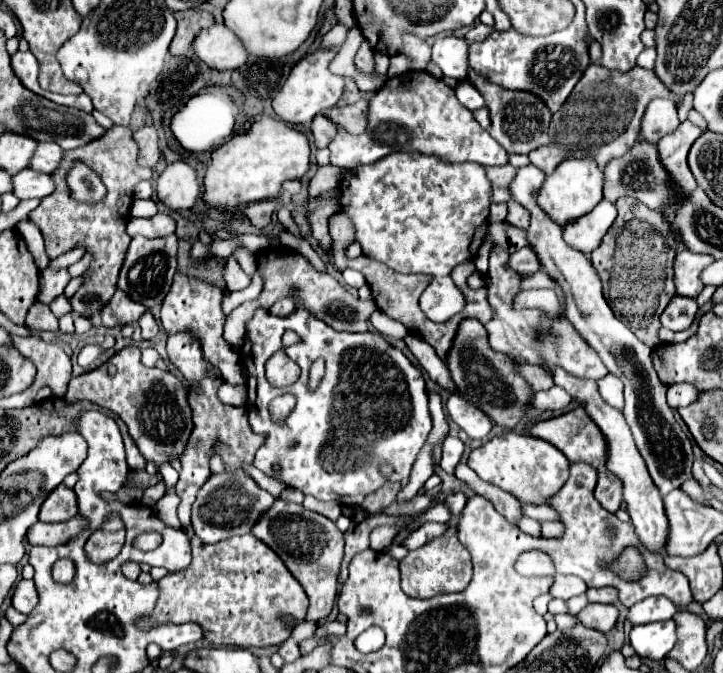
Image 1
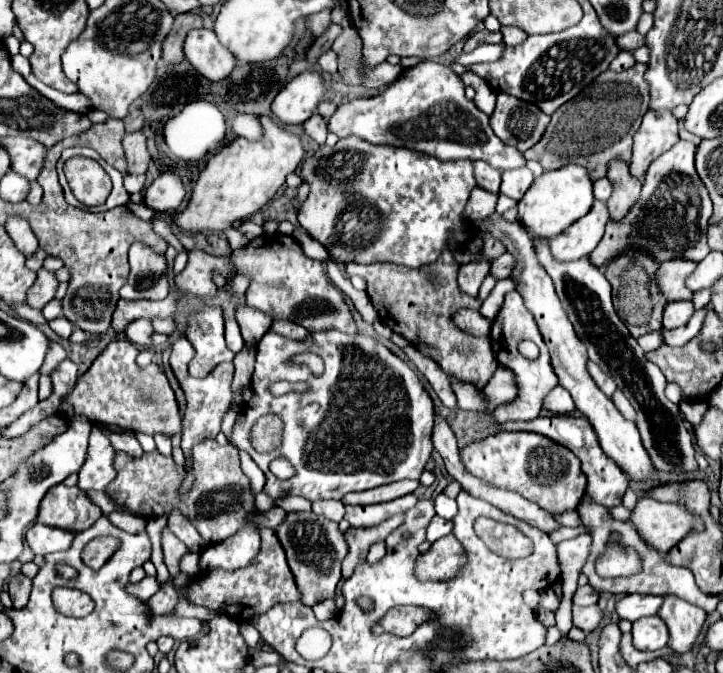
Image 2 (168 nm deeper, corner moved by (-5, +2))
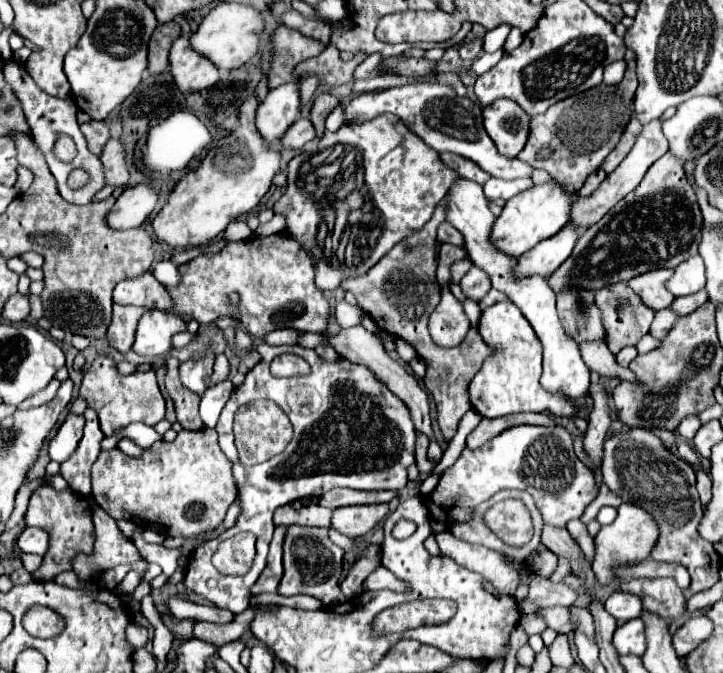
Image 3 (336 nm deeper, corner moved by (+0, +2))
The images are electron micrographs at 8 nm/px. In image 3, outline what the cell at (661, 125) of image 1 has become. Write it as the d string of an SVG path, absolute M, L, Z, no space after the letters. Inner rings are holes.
M653 120L653 122L645 124L643 132L637 136L637 142L635 142L633 150L627 154L627 158L611 174L607 174L603 184L591 196L585 196L585 198L577 196L575 204L571 206L571 220L569 220L569 224L573 224L575 228L589 228L591 224L599 222L619 200L623 200L631 190L637 188L639 180L643 180L643 176L649 170L649 166L655 160L659 160L667 150L669 150L667 148L667 140L665 140L665 136L661 132L661 120Z

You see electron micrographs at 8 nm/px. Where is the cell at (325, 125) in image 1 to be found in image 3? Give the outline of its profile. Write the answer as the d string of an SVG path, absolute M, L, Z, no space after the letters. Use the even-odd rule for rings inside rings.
M299 118L299 120L295 120L295 124L291 124L291 128L285 132L285 136L281 138L281 144L283 144L283 148L299 150L299 148L303 148L307 142L311 142L313 138L315 138L315 128L313 128L311 120Z

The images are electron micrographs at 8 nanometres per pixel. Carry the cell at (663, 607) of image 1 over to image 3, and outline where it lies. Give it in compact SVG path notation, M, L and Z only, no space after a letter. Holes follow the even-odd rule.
M613 592L605 600L605 610L617 620L617 622L629 622L633 618L641 616L643 604L639 596L629 594L629 592Z

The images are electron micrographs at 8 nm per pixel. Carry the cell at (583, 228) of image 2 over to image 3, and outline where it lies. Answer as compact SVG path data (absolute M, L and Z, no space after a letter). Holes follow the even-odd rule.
M563 228L555 236L539 242L531 252L525 252L523 256L517 258L517 264L513 268L515 278L523 276L543 276L547 278L553 274L573 252L573 246L579 238L581 230L579 228Z

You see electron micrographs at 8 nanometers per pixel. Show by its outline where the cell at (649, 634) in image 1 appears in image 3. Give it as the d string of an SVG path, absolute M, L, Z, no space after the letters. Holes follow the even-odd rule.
M635 618L627 624L617 626L613 636L613 646L619 654L641 656L645 652L645 624L641 618Z

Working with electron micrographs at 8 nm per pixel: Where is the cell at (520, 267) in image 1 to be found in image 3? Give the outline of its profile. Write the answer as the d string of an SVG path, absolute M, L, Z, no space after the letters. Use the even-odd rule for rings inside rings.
M473 266L473 268L461 278L459 286L461 286L465 298L471 298L471 300L475 300L475 302L481 302L481 298L487 296L487 290L491 288L491 280L489 280L489 276L487 276L481 268Z

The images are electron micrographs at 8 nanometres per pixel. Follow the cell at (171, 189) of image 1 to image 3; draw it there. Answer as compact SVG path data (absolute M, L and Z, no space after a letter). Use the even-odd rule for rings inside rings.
M143 182L137 186L129 186L115 200L111 212L107 214L107 226L115 230L131 230L141 226L149 212L153 212L157 204L157 192L151 184Z

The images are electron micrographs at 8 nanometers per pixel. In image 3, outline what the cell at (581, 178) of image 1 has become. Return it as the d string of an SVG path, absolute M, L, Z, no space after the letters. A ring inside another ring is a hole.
M557 182L539 184L531 190L525 190L505 204L501 216L495 220L495 228L491 228L491 242L495 244L495 248L499 248L499 252L503 250L507 252L507 256L519 258L537 242L555 236L569 222L571 202L573 196L565 192L565 188L561 188Z

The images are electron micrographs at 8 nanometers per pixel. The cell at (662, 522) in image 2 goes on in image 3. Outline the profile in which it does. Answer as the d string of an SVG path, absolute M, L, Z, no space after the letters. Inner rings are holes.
M621 504L619 514L609 526L601 526L599 534L595 536L595 558L593 558L593 572L601 586L609 586L617 582L611 572L619 568L619 564L639 564L639 560L649 558L655 540L659 538L659 528L649 512L635 504Z

